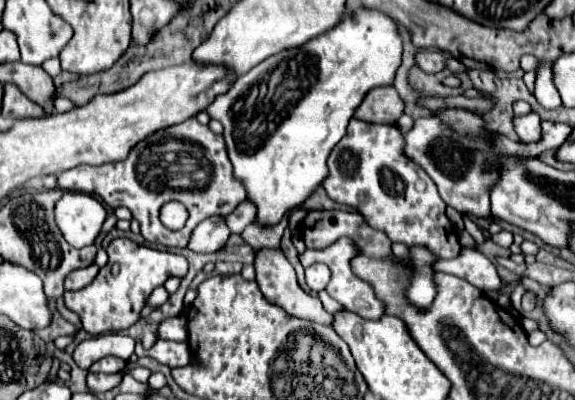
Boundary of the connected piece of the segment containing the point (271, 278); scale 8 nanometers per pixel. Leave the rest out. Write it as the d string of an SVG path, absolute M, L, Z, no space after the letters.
M258 249L254 253L254 269L256 269L256 283L260 285L260 291L264 293L264 297L270 303L280 305L284 311L288 311L292 317L300 317L300 319L310 319L310 321L318 321L322 325L330 325L330 313L322 307L318 297L310 297L308 293L304 293L296 281L296 273L294 267L288 263L288 259L284 257L284 253L280 249Z

